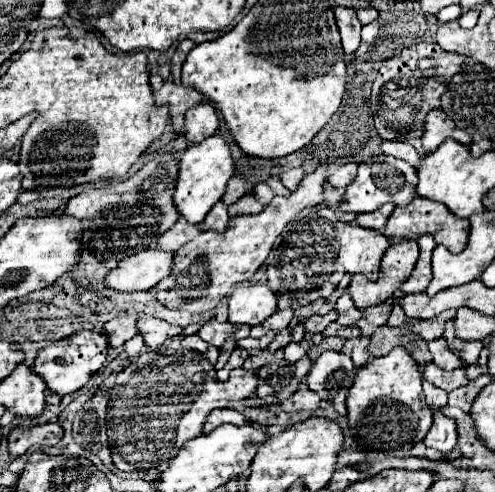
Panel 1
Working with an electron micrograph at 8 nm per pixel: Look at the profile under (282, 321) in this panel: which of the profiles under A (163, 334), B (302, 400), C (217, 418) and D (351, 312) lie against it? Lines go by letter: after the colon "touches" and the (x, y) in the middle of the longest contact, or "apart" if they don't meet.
A: apart
B: apart
C: apart
D: apart

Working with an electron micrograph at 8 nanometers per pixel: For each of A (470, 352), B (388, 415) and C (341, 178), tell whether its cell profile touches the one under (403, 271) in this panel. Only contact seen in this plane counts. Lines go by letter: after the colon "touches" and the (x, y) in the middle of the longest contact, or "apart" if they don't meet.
A: apart
B: apart
C: apart

